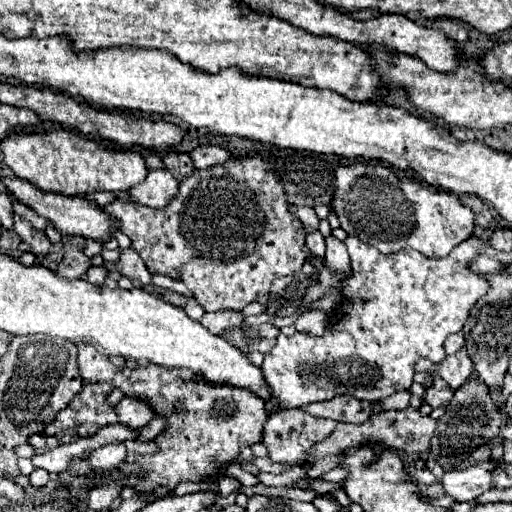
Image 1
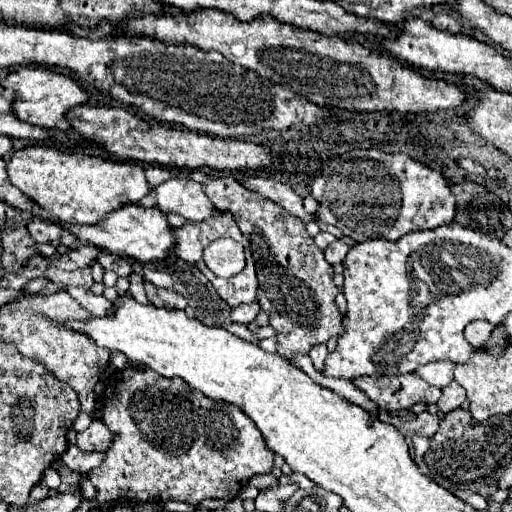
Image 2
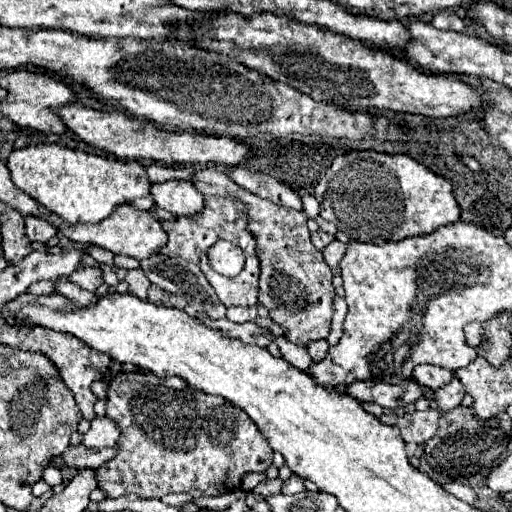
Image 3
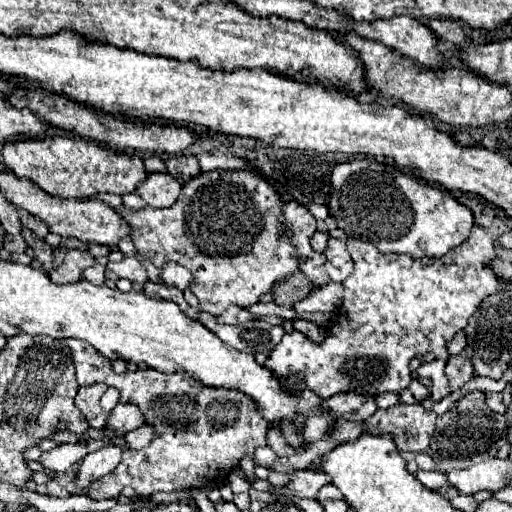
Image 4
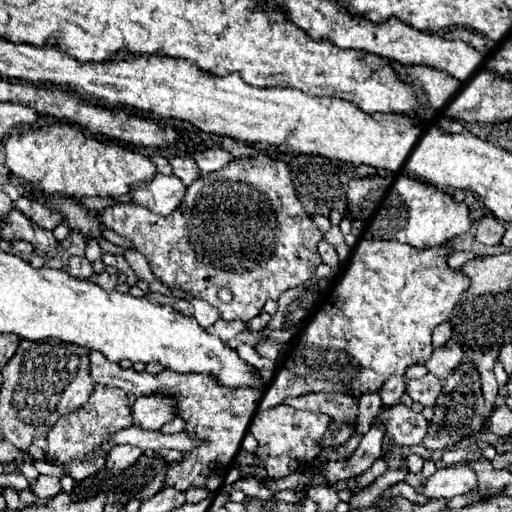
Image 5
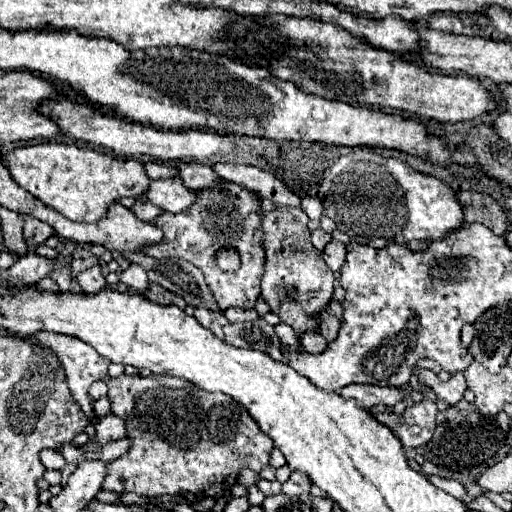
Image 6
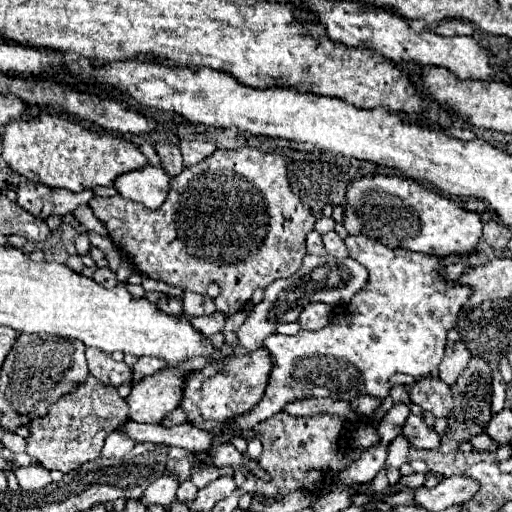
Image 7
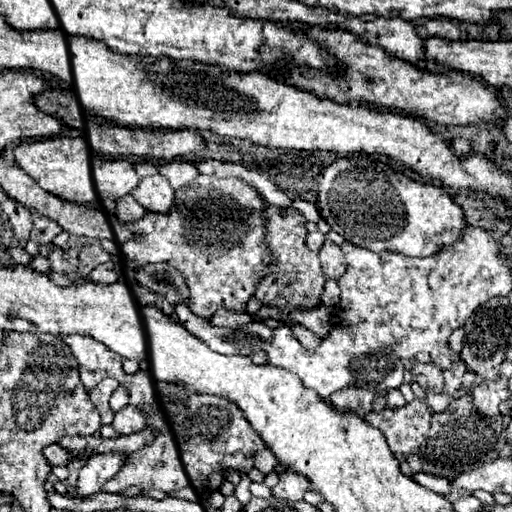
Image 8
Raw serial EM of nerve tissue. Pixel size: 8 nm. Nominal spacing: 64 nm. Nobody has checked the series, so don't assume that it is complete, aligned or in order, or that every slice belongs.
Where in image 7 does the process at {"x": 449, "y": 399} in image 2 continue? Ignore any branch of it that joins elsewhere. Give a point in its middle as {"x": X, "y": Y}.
{"x": 457, "y": 358}

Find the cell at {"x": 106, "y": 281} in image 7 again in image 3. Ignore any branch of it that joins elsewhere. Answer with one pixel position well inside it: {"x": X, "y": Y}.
{"x": 89, "y": 279}

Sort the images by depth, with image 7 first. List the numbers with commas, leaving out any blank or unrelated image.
7, 5, 1, 4, 8, 6, 3, 2

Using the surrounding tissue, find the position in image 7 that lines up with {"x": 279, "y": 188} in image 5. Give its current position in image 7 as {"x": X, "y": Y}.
{"x": 270, "y": 182}

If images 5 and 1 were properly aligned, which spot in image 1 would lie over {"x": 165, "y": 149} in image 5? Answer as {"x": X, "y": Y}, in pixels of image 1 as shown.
{"x": 157, "y": 143}

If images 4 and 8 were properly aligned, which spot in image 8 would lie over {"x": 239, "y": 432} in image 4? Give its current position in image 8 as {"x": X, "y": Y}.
{"x": 229, "y": 435}

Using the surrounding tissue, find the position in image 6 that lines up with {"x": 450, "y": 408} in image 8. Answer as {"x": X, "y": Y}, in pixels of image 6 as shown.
{"x": 455, "y": 406}

